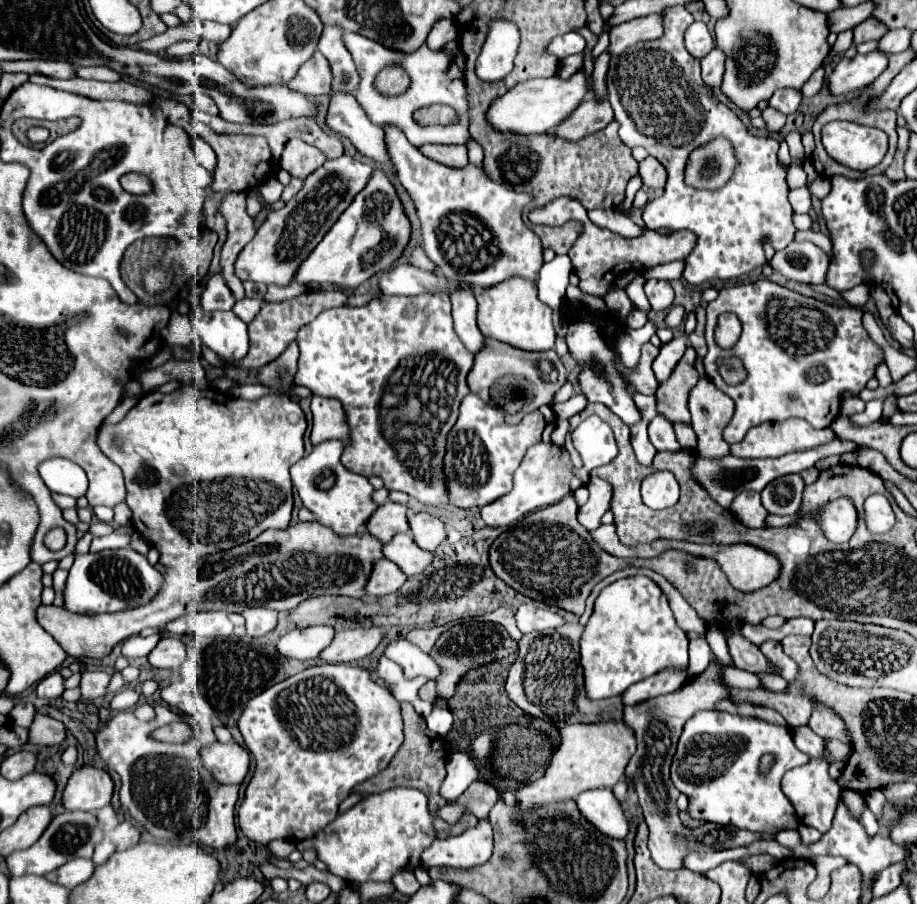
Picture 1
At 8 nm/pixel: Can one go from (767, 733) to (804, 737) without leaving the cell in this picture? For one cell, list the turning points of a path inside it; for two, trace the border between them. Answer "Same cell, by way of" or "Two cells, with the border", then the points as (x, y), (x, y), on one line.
Two cells, with the border (793, 730), (794, 744), (809, 756), (809, 762), (786, 772), (781, 781), (781, 789), (792, 803), (792, 806), (794, 806), (798, 817)

